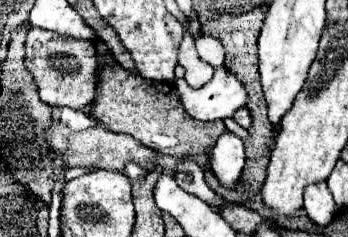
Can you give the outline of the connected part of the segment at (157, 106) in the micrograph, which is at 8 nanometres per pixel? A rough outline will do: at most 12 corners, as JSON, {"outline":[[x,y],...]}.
{"outline":[[113,60],[91,116],[175,158],[211,152],[223,120],[193,120],[173,84]]}

